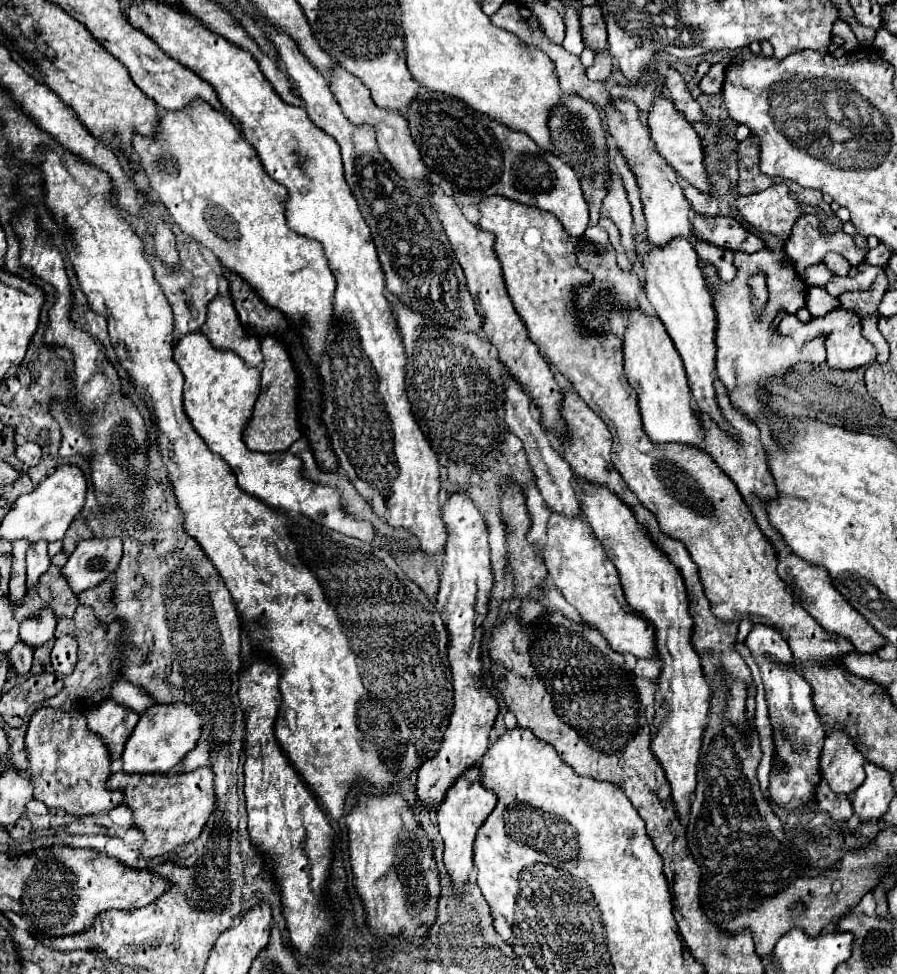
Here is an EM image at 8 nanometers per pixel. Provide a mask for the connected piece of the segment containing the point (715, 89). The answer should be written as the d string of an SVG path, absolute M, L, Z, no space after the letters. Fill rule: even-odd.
M731 59L711 65L711 69L707 71L707 75L703 75L703 79L697 83L697 87L701 89L701 93L705 93L705 95L717 95L717 93L721 93L723 69L727 67L727 63L731 63Z

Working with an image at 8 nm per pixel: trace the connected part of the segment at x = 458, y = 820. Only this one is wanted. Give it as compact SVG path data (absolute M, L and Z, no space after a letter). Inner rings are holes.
M479 765L467 769L467 773L463 773L453 787L447 791L439 811L437 811L437 821L439 821L439 833L445 845L445 853L443 853L443 863L445 869L451 877L451 885L457 891L463 891L469 883L469 873L473 871L473 843L475 843L475 833L481 827L483 819L487 819L487 815L493 811L497 803L497 797L493 791L487 791L481 783L479 783Z

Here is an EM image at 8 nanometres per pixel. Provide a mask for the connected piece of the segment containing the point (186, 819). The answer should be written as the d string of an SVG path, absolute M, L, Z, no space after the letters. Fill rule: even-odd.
M195 769L191 773L171 773L171 775L129 775L117 771L109 775L107 787L111 791L123 793L123 803L133 811L135 827L143 833L141 857L153 859L177 849L183 843L195 841L207 815L215 807L213 795L213 775L211 769Z

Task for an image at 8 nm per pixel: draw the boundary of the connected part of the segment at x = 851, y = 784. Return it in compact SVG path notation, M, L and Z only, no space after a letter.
M831 729L827 733L821 751L821 775L835 793L849 795L865 781L863 763L863 755L845 729Z

